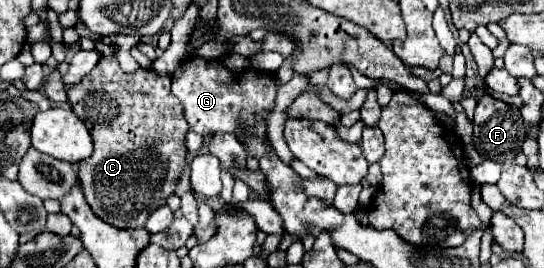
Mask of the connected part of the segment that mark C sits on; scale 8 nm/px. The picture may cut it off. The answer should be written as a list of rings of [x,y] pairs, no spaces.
[[[103,55],[89,75],[85,75],[79,83],[67,87],[67,97],[75,115],[87,125],[95,145],[91,157],[79,163],[79,181],[87,203],[99,219],[113,227],[145,227],[147,217],[157,207],[165,205],[167,197],[177,189],[181,171],[187,165],[185,135],[189,127],[185,123],[179,99],[171,93],[171,77],[157,75],[153,69],[137,69],[135,73],[125,73],[117,63],[117,55]]]

